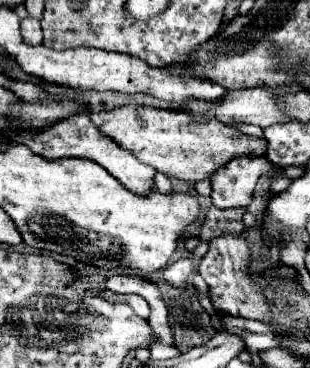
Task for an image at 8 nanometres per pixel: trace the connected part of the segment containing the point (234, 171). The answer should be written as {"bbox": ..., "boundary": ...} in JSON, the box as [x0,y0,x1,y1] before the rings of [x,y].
{"bbox":[212,158,262,208],"boundary":[[[236,158],[226,168],[220,168],[212,182],[212,202],[218,208],[248,206],[254,186],[262,176],[260,158]]]}

